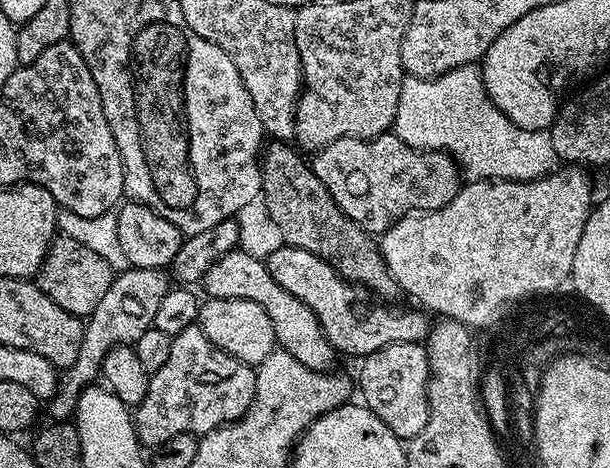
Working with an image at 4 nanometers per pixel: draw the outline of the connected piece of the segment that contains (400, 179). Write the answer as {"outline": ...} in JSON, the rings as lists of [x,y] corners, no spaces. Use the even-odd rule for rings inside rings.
{"outline":[[[393,132],[381,134],[377,138],[342,138],[333,140],[333,144],[325,144],[314,151],[310,159],[311,171],[325,184],[329,196],[341,208],[349,220],[362,226],[372,236],[382,236],[395,222],[401,218],[414,215],[416,212],[439,210],[457,196],[461,189],[461,170],[454,158],[445,150],[414,150],[405,144]]]}

